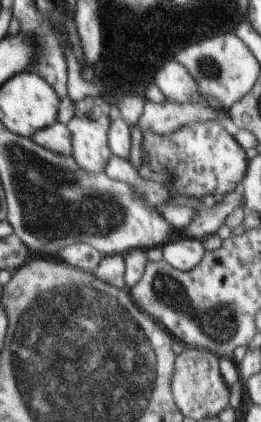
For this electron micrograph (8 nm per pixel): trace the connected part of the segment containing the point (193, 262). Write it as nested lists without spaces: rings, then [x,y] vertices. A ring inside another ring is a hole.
[[[183,235],[174,236],[161,246],[161,250],[163,259],[183,272],[194,269],[205,254],[202,240],[188,239]]]

